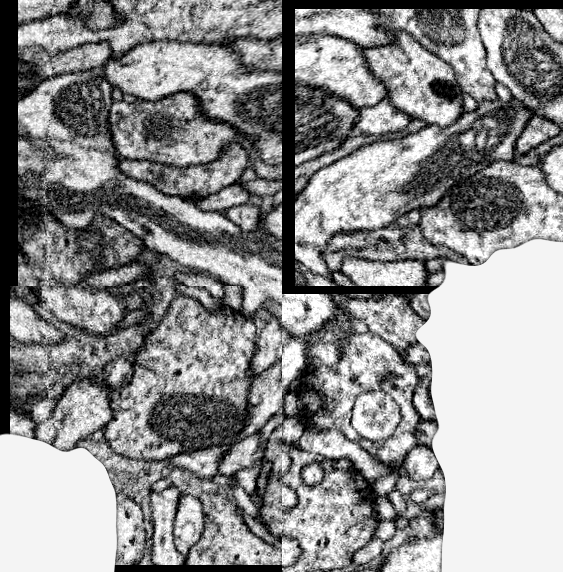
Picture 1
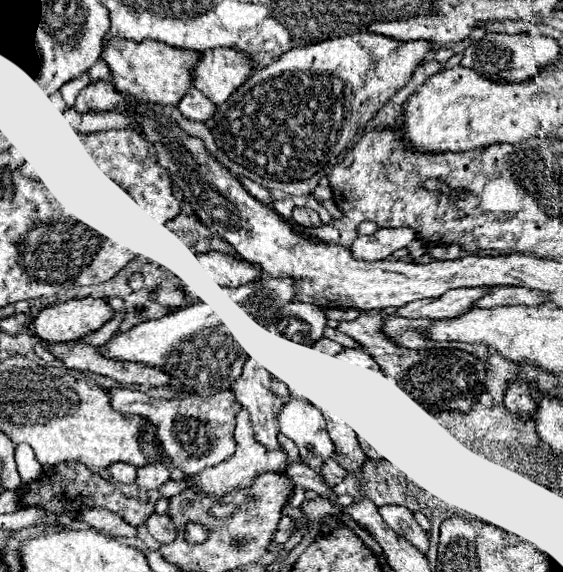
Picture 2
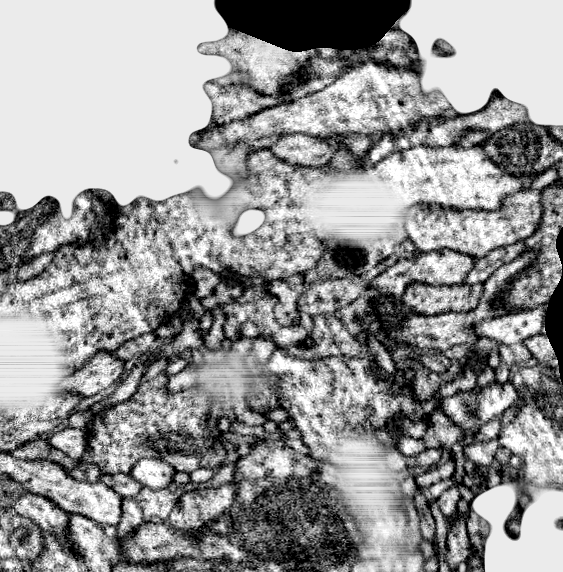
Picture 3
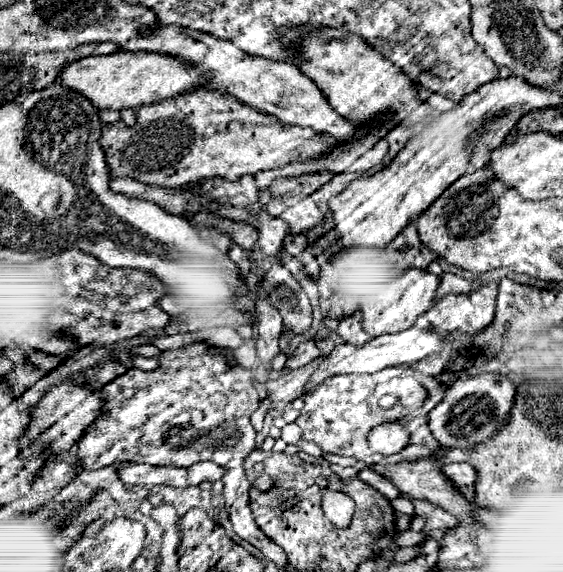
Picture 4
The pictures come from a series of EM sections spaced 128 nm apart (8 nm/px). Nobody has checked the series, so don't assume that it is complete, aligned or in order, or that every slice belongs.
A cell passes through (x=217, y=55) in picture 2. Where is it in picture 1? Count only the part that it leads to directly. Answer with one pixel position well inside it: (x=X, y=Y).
(x=320, y=60)

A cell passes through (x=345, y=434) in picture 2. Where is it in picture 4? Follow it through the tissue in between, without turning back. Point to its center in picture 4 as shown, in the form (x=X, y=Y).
(x=270, y=326)

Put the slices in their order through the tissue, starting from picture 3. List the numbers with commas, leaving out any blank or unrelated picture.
3, 4, 1, 2

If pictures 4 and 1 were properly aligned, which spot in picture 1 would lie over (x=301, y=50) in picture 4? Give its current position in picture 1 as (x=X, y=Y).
(x=322, y=18)

